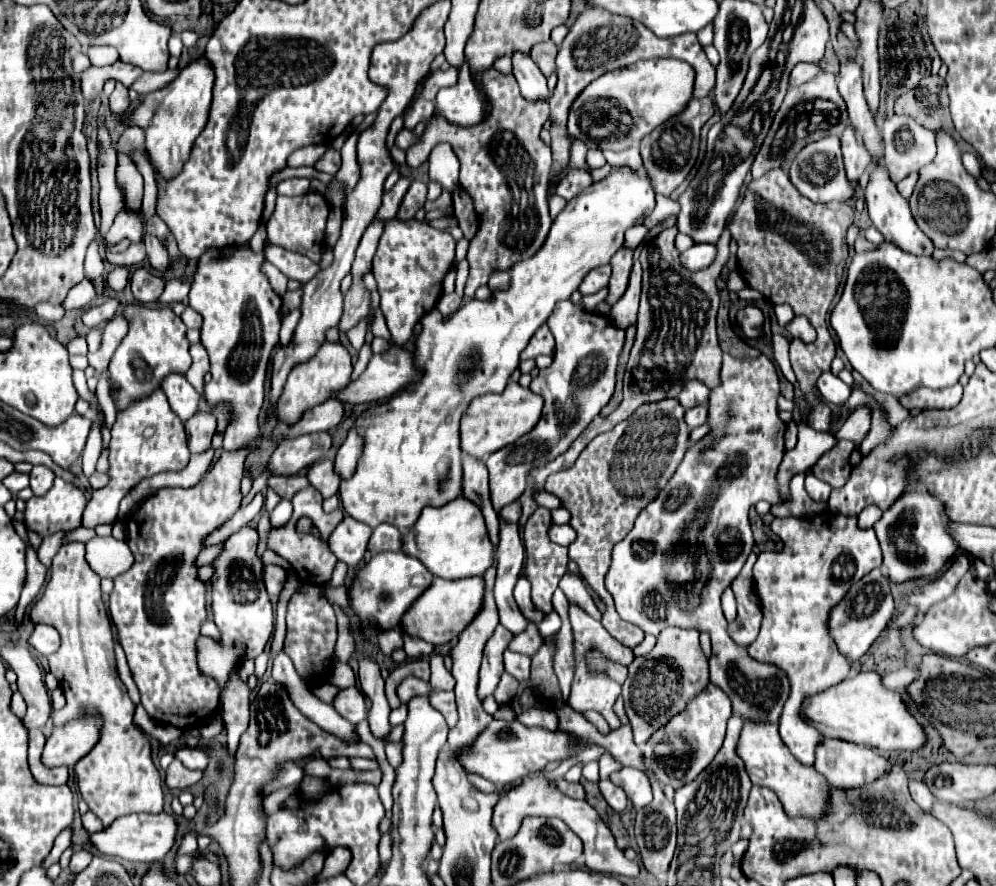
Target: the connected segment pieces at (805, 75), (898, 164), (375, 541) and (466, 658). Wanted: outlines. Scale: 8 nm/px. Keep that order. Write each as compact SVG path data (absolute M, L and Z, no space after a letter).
M800 63L800 65L796 65L796 67L792 69L788 83L790 83L790 85L802 85L802 83L810 81L818 71L820 71L818 65L812 65L812 63Z
M892 115L886 119L886 127L882 127L882 137L884 129L884 163L894 183L912 171L920 171L936 157L936 135L920 127L912 117Z
M380 523L372 531L368 549L372 553L378 553L378 551L398 551L400 549L400 531L396 527L392 527L390 523Z
M492 565L484 575L484 607L480 607L480 611L476 613L476 619L472 619L472 623L468 623L468 627L464 629L464 633L458 637L458 643L450 649L450 657L452 657L452 675L456 679L456 705L458 705L458 723L454 729L450 729L448 733L448 747L452 751L460 751L464 745L472 743L478 733L492 721L492 715L488 715L482 709L482 703L476 695L476 683L478 683L478 669L480 669L480 659L482 659L482 649L486 645L486 641L490 639L490 635L494 633L496 625L498 625L498 615L496 615L496 603L494 603L494 595L492 595L492 583L494 583L494 575L496 575L496 565Z

